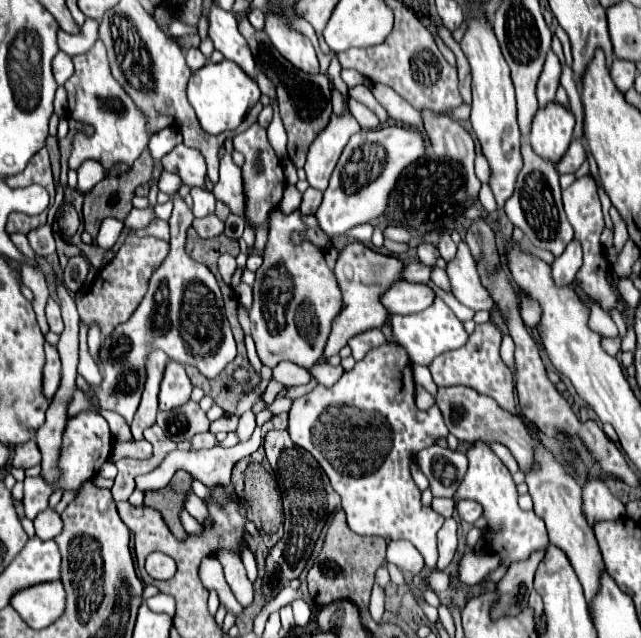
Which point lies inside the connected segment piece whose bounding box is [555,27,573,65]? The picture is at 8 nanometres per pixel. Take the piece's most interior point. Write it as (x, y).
(560, 33)

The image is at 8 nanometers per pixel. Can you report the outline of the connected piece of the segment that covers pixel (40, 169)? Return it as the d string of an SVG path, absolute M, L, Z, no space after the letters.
M43 147L41 151L37 151L37 153L31 157L29 165L25 167L25 171L21 171L21 173L17 173L17 175L5 177L5 183L7 183L11 189L39 183L39 185L43 185L43 187L47 189L51 200L50 205L52 205L55 197L55 183L47 149Z

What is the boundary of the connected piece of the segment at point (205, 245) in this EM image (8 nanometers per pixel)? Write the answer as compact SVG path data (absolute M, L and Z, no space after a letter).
M191 227L187 231L186 251L197 261L205 263L213 273L217 273L215 269L215 259L221 253L231 253L233 257L239 255L239 243L235 239L229 239L225 235L215 237L215 239L201 239L195 229Z

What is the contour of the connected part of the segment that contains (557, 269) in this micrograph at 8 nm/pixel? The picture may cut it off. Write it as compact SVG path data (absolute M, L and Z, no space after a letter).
M571 241L561 257L553 261L553 279L557 285L569 285L573 283L573 277L577 275L577 269L581 267L581 245L577 241Z

